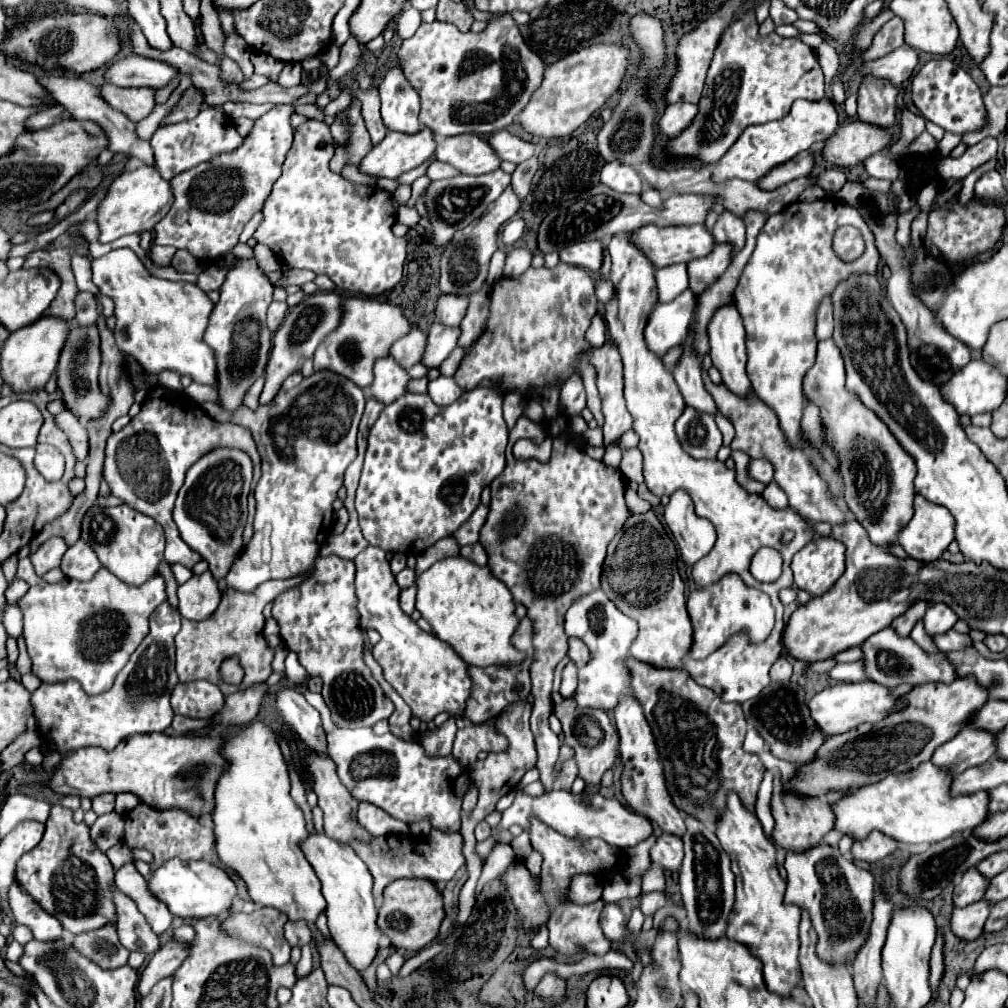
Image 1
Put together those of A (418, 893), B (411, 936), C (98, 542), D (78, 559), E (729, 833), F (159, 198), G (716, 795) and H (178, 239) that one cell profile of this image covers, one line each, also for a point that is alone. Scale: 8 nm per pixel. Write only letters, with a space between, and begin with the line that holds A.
A B
C
D
E
F
G
H

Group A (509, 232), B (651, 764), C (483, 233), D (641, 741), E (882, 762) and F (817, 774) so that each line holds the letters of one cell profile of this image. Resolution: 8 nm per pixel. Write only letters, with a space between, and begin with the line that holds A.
A
B D
C
E F

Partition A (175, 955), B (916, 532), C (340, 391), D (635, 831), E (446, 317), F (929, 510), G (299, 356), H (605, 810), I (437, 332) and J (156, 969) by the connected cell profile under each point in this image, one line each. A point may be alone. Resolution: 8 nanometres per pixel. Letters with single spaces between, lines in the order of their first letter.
A J
B F
C
D H
E
G
I

